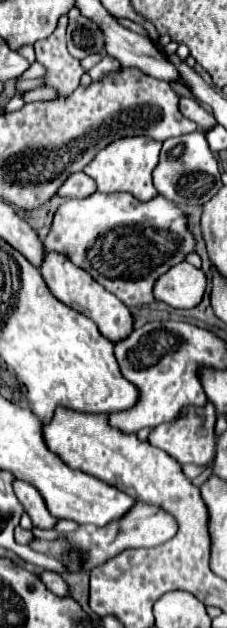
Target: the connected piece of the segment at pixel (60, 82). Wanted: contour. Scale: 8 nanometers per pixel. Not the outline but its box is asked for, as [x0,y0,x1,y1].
[34,16,84,96]

